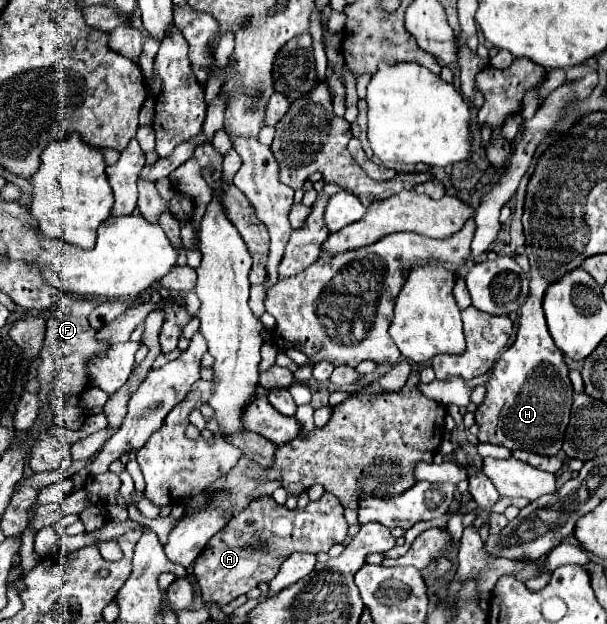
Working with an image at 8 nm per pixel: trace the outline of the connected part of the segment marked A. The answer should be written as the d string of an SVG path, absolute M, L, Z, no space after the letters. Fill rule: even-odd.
M323 493L323 497L319 501L311 501L305 509L293 509L289 511L287 507L281 507L273 501L273 497L263 497L259 501L251 501L249 509L243 509L241 513L237 513L205 547L205 551L197 557L195 565L193 565L193 573L197 577L197 585L201 587L201 595L203 601L213 603L217 607L227 605L229 601L233 601L239 595L245 595L247 591L251 591L253 587L257 587L261 581L269 583L277 573L281 563L295 551L301 553L327 553L333 545L343 543L345 535L347 535L347 521L343 517L343 505L341 501L331 495L331 493ZM257 539L265 539L269 543L267 551L255 551L251 549L251 545Z

